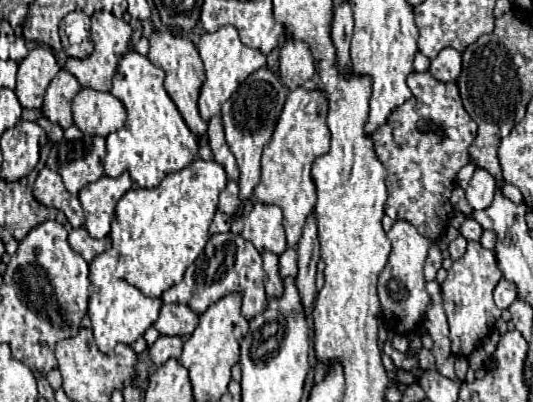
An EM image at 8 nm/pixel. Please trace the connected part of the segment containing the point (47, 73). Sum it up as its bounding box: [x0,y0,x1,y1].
[16,48,60,110]

